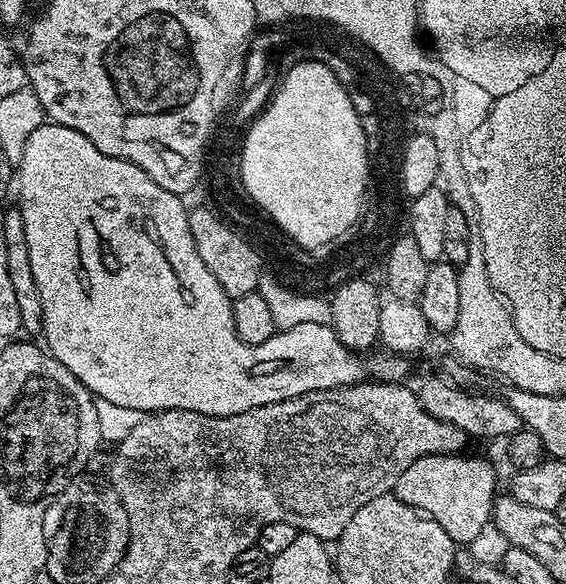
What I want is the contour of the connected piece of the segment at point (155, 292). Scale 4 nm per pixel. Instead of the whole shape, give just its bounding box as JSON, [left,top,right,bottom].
[16,121,367,415]

